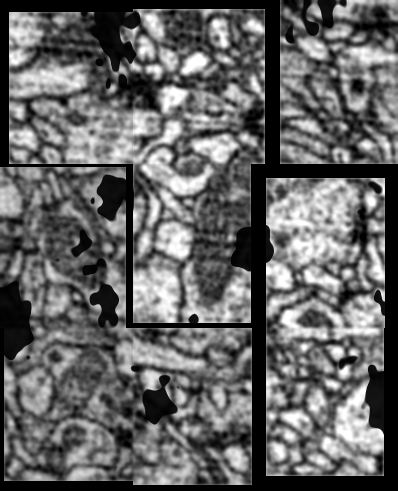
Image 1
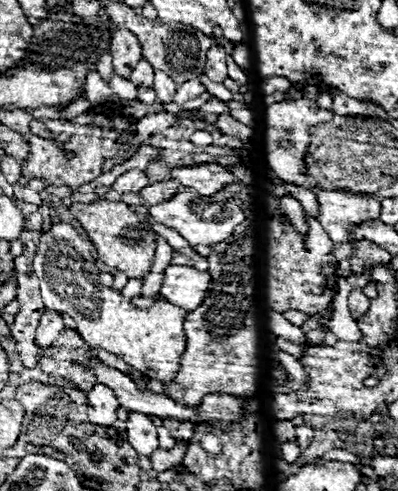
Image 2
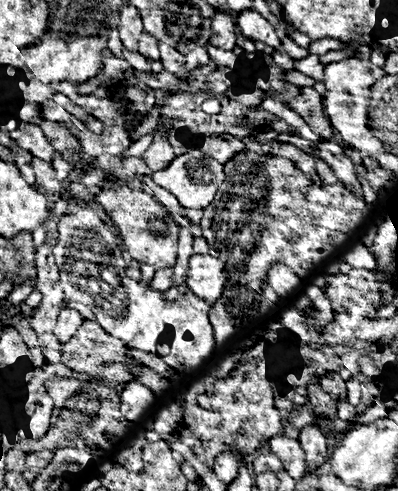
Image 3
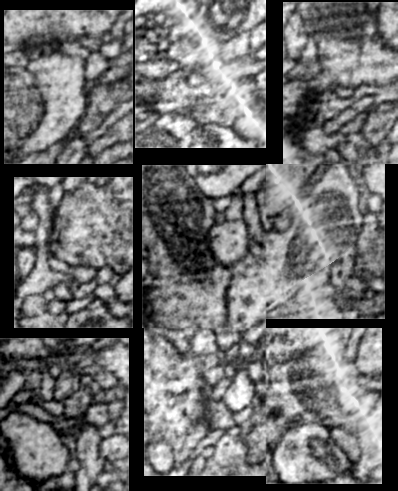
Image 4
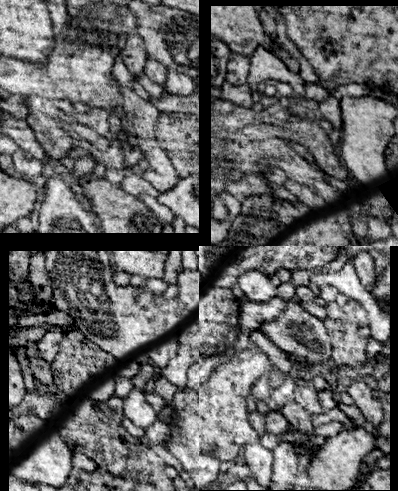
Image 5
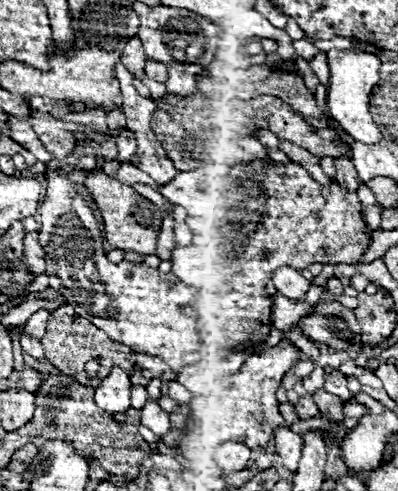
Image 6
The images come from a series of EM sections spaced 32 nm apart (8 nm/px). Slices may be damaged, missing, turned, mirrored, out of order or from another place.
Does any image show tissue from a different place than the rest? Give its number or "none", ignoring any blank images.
none

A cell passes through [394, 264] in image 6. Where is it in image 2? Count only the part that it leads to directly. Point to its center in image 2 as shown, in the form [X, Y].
[360, 304]

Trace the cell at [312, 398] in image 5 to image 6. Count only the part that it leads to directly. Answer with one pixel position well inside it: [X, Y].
[337, 383]

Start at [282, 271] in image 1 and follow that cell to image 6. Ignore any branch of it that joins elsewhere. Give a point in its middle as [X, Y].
[290, 284]

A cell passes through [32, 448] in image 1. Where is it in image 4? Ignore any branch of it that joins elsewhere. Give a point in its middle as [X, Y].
[345, 441]

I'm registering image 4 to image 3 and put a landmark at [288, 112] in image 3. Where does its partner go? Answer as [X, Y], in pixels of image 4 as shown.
[120, 108]

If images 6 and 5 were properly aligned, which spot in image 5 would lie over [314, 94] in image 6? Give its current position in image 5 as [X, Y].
[328, 142]

